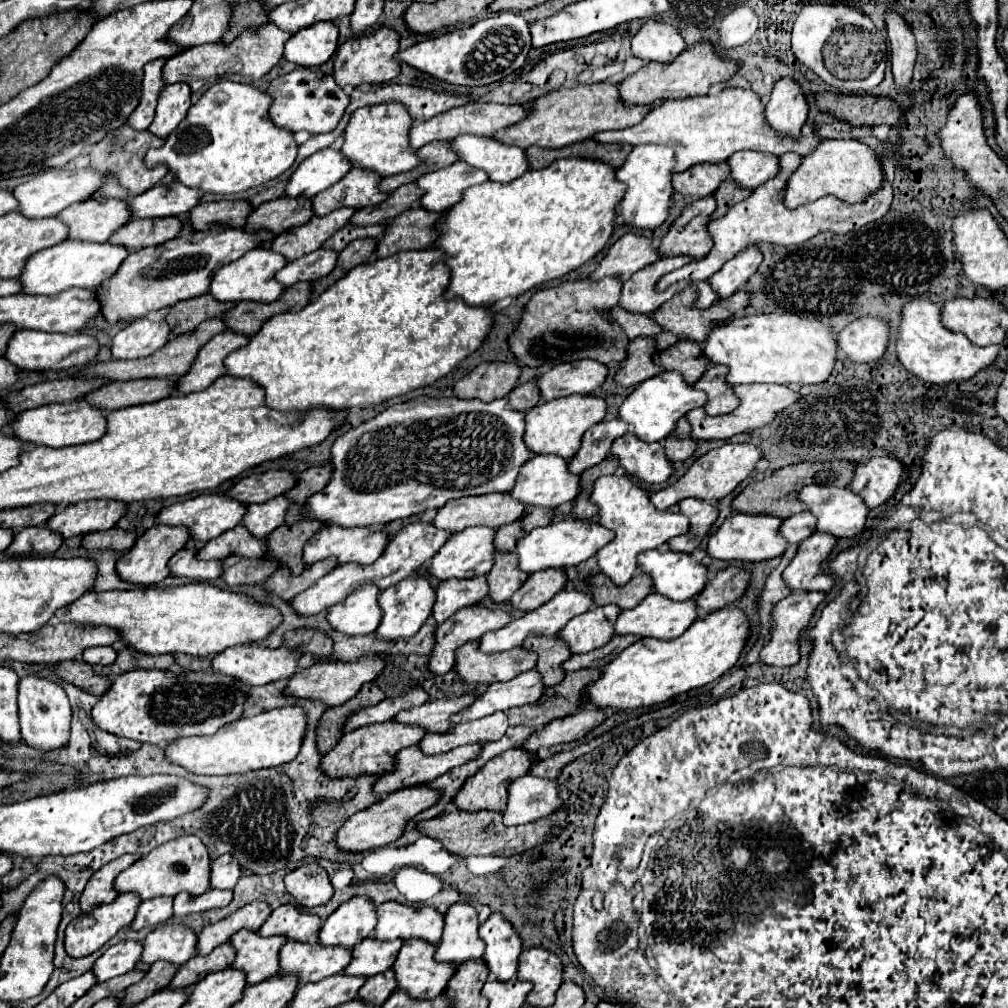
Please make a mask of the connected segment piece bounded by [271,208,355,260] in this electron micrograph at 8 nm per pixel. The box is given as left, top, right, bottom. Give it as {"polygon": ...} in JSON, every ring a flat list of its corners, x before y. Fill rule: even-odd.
{"polygon":[[339,208,327,216,313,216,307,224,279,234,273,240,271,250,287,256,287,260,301,258,313,250,319,250,327,238,349,224,353,214,355,208]]}

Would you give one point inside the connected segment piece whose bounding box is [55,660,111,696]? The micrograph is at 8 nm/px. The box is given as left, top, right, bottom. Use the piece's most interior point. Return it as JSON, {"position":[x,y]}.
{"position":[77,672]}

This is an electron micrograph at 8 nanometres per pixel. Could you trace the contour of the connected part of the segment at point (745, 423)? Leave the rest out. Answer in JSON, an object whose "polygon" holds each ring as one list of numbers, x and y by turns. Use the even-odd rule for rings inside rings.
{"polygon":[[747,384,747,386,735,386,735,394,737,398,741,400,739,408,733,410,731,414,725,414,725,416,707,416,707,412,703,408,695,408,687,414,689,418,689,424,693,428,691,436,695,440,711,440,711,438,731,438,735,434,741,434,741,432,749,432,749,430,757,430,757,428,763,428,767,424,771,424,771,420,775,420,775,416,779,412,783,412,785,408,789,408,791,404,795,404,801,394,787,388,787,386,777,386,777,384]]}

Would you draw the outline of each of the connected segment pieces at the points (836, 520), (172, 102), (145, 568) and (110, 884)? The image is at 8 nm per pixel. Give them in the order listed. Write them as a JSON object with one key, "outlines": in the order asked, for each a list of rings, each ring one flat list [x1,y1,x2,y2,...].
{"outlines":[[[805,486,799,500,817,516,817,530,843,536,859,536,867,526,869,506,849,488,835,486]],[[169,84,163,88,157,104,157,114,149,132,155,136,167,138,181,120,185,120,187,110,191,106,191,90,187,84]],[[157,524,153,528,149,528,143,536,137,538,135,546,125,552,121,556,121,560,117,562,117,574,127,580,127,582,133,582,133,584,157,584,161,582,163,578,169,576,169,560,175,552,179,552,185,544,189,542,189,534,187,534,187,528,183,526,167,526,167,524]],[[123,854,121,858,115,858,113,862,105,864,103,868,99,868,91,880,87,882,85,892,81,894,81,910,83,912,91,912,95,906,101,904,109,904,117,898,117,890,115,890,115,878,129,868,133,862,137,862,141,858,141,854]]]}

